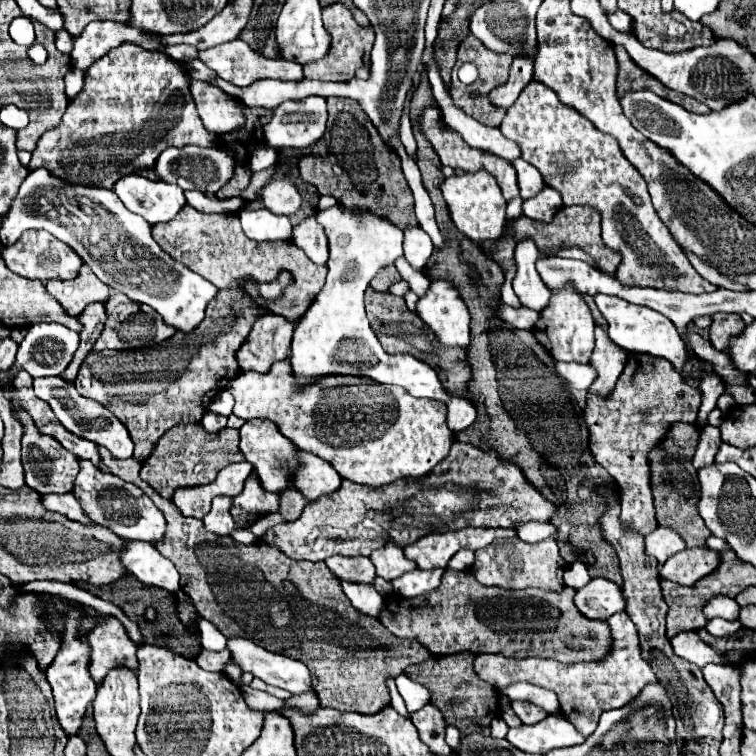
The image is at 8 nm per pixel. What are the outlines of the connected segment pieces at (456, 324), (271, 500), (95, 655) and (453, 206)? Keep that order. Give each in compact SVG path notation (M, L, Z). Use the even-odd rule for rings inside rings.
M432 280L428 292L418 298L416 312L442 344L470 346L470 314L452 282Z
M252 474L246 480L242 494L234 496L232 502L234 506L230 508L230 512L238 518L238 522L242 522L242 528L248 528L250 522L254 522L254 518L260 518L262 514L270 514L278 510L280 494L270 494L262 490L258 478Z
M104 616L102 622L88 634L90 642L90 676L102 684L112 668L126 666L138 670L138 646L128 638L124 626L114 616Z
M464 172L464 174L454 174L450 178L444 180L442 184L442 194L444 200L450 208L450 216L456 224L456 228L468 236L470 240L478 242L478 240L486 240L486 238L500 238L504 232L504 214L506 214L506 200L502 196L500 186L496 184L496 178L486 172Z

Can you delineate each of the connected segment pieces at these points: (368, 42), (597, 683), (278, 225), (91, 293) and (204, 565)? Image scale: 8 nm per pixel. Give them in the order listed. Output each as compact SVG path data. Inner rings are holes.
M330 4L322 10L322 18L324 18L324 26L326 30L332 34L332 46L326 54L326 58L314 62L314 64L306 64L304 66L304 76L310 80L332 80L332 82L348 82L354 78L356 70L364 66L364 54L366 54L366 66L368 66L368 52L372 50L374 44L374 30L372 26L362 28L352 12L344 6L344 4Z
M626 612L614 614L614 618L606 620L610 626L610 636L614 638L610 654L602 662L578 662L574 666L562 666L562 662L554 662L552 658L520 658L510 660L500 654L478 654L474 660L476 674L490 682L496 688L504 688L514 682L532 682L542 688L548 688L558 694L562 714L570 718L570 722L582 730L584 736L596 730L598 718L606 710L614 710L630 702L648 682L656 682L656 676L646 660L640 656L638 632L634 622Z
M244 208L240 212L242 228L246 236L256 241L286 240L292 237L292 224L286 216L272 214L266 208L260 210L248 210Z
M84 264L74 280L52 280L46 284L48 294L60 302L70 316L82 314L92 302L106 302L110 288L96 278L96 274Z
M100 448L100 456L104 468L110 474L142 488L142 492L148 494L148 498L164 514L168 522L166 538L154 546L160 550L162 556L170 558L176 570L180 572L182 576L180 586L192 598L200 616L212 622L226 638L244 636L270 652L280 652L292 656L294 660L304 662L312 674L312 684L314 684L314 692L320 698L320 706L336 708L344 712L358 712L358 714L378 714L378 710L390 706L390 692L386 688L386 680L390 676L396 678L410 664L424 662L426 654L430 654L420 642L396 638L394 634L390 634L390 630L386 630L380 624L378 618L358 612L342 592L340 582L324 566L324 562L304 562L304 560L298 562L298 560L290 560L278 548L266 546L262 542L244 546L232 540L230 536L210 534L204 530L202 520L182 516L182 512L172 504L172 500L164 500L152 486L140 480L138 472L142 464L136 458L118 460L106 448ZM282 582L292 582L298 588L298 592L288 594L282 588Z

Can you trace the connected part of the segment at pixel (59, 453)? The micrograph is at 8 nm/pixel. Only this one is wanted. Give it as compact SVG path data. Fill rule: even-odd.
M18 414L22 426L24 426L24 438L22 438L22 464L24 464L24 472L26 472L26 484L40 492L40 494L64 494L64 492L72 492L74 488L74 478L78 476L80 464L78 458L74 458L74 454L66 452L62 448L62 444L50 436L44 436L38 432L38 428L34 428L32 420L28 414Z

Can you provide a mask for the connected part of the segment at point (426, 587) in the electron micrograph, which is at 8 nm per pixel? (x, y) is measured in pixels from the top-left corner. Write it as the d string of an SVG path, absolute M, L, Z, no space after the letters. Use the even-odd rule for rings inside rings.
M410 570L404 576L392 581L395 589L398 589L398 594L407 598L426 594L434 588L440 586L444 570Z

